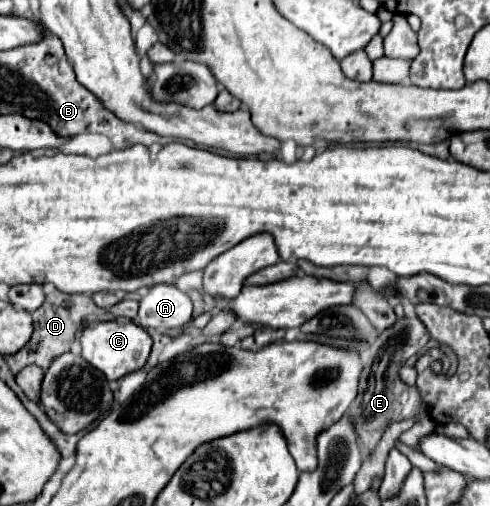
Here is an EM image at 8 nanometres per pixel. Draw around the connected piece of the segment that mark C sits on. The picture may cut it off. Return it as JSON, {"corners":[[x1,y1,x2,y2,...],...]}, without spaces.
{"corners":[[98,321,82,329,80,345,82,345,82,357,90,365,100,369,108,381,118,381,124,375,144,367,152,349,152,337,146,329,130,321]]}

